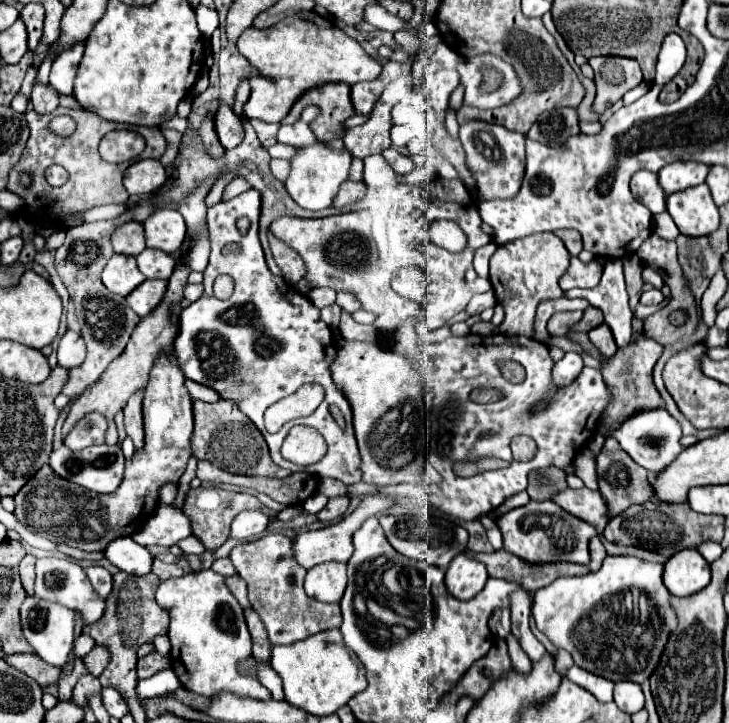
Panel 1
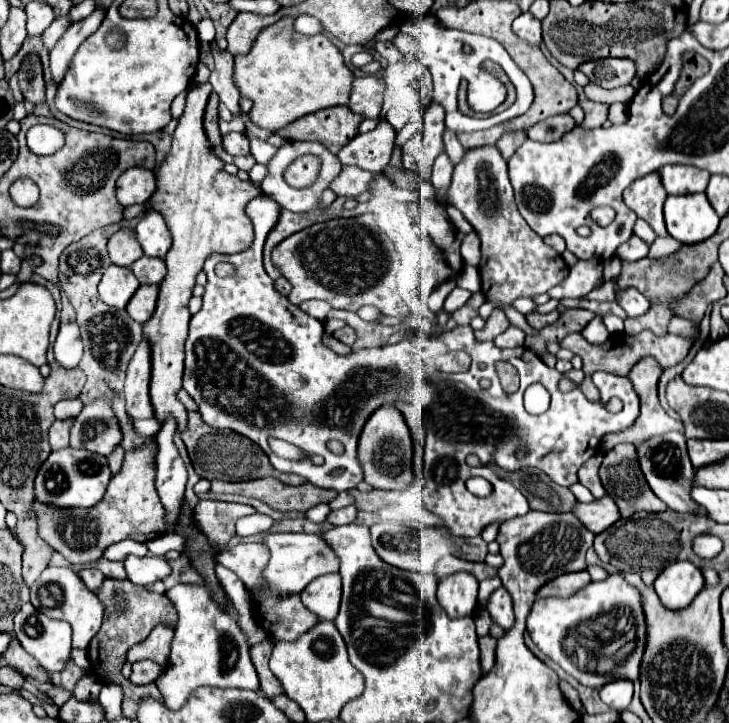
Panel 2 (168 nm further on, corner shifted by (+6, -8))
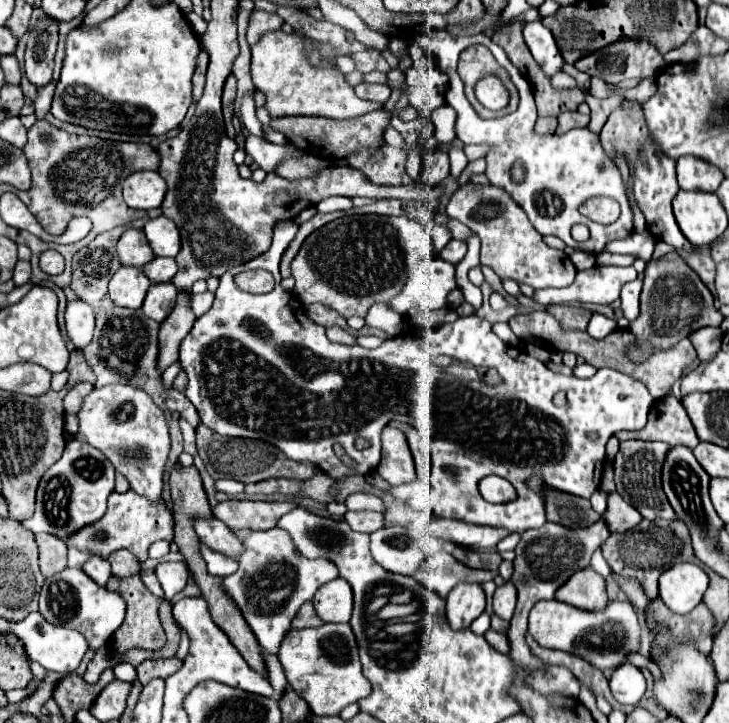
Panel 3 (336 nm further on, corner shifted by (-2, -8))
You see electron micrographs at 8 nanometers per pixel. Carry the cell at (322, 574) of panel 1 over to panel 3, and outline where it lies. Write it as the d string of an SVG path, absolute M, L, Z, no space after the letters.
M337 577L321 585L313 597L313 605L321 621L347 623L351 617L351 609L353 609L351 585L343 577Z

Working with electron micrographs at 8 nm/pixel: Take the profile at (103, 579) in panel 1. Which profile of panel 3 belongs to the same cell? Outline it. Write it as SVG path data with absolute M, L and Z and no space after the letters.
M93 555L85 565L83 565L83 571L97 583L97 585L105 585L107 579L111 577L111 565L107 559L103 557L97 557Z

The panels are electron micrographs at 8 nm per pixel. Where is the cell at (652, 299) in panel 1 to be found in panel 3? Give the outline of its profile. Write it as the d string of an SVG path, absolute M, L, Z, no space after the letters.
M641 279L625 283L621 289L621 309L629 321L639 317L639 295L641 295Z

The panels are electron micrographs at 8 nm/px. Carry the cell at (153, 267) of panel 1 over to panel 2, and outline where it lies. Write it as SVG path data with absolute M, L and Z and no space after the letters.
M145 255L131 265L131 271L139 279L139 283L149 285L149 283L161 283L167 273L167 267L165 267L163 259L155 259L155 257Z

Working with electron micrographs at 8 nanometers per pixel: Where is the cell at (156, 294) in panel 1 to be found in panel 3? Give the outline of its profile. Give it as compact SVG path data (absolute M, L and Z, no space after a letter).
M157 283L151 285L143 303L143 313L153 321L163 321L177 303L177 289L173 283Z

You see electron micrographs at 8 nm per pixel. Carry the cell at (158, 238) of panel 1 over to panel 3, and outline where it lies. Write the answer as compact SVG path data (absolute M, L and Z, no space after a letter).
M165 215L157 219L149 219L143 227L147 241L157 257L175 257L181 247L181 235L177 225Z

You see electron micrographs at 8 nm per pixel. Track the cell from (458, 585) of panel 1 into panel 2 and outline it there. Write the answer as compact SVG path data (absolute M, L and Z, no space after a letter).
M455 573L439 583L437 599L445 613L453 619L471 615L477 607L477 579L469 573Z

